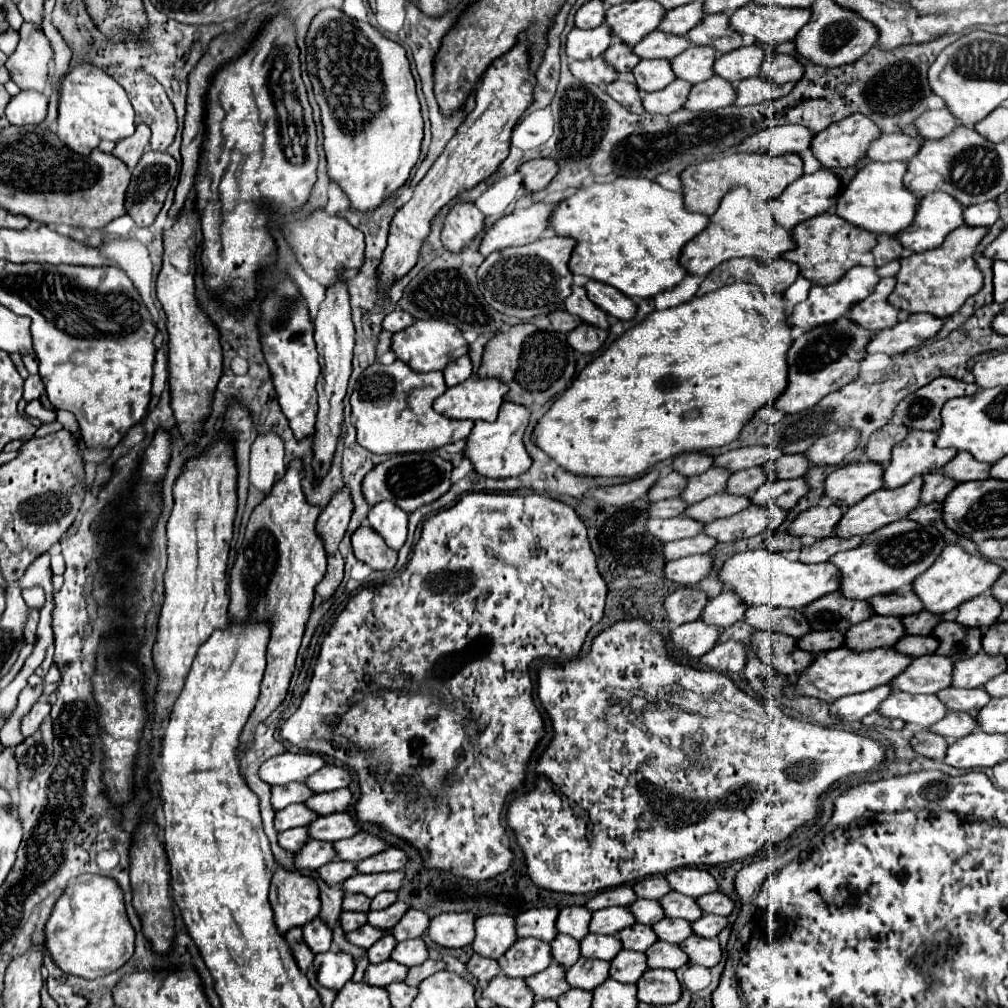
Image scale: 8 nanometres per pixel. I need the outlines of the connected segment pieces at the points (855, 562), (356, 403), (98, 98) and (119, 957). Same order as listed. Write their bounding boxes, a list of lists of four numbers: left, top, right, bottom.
[[831,519,945,601],[349,359,473,453],[57,65,133,155],[45,873,135,979]]

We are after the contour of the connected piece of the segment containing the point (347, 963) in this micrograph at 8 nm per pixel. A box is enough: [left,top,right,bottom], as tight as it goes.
[313,951,353,991]

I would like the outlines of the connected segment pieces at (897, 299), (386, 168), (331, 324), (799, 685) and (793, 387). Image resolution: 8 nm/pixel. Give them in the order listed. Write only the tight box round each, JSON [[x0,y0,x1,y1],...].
[[889,225,989,319],[305,7,423,209],[315,277,355,477],[793,647,913,703],[773,317,875,413]]

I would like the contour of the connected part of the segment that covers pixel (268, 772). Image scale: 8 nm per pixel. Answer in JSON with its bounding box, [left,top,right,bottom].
[259,753,323,785]

